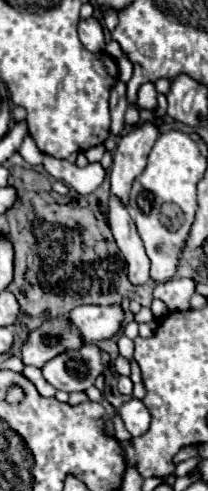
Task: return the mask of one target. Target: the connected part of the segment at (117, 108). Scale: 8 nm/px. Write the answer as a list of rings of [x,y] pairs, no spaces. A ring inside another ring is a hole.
[[[116,82],[112,92],[110,92],[110,118],[112,118],[112,126],[110,126],[110,132],[114,136],[118,136],[124,128],[124,112],[128,108],[128,102],[126,102],[126,84],[124,82]]]

